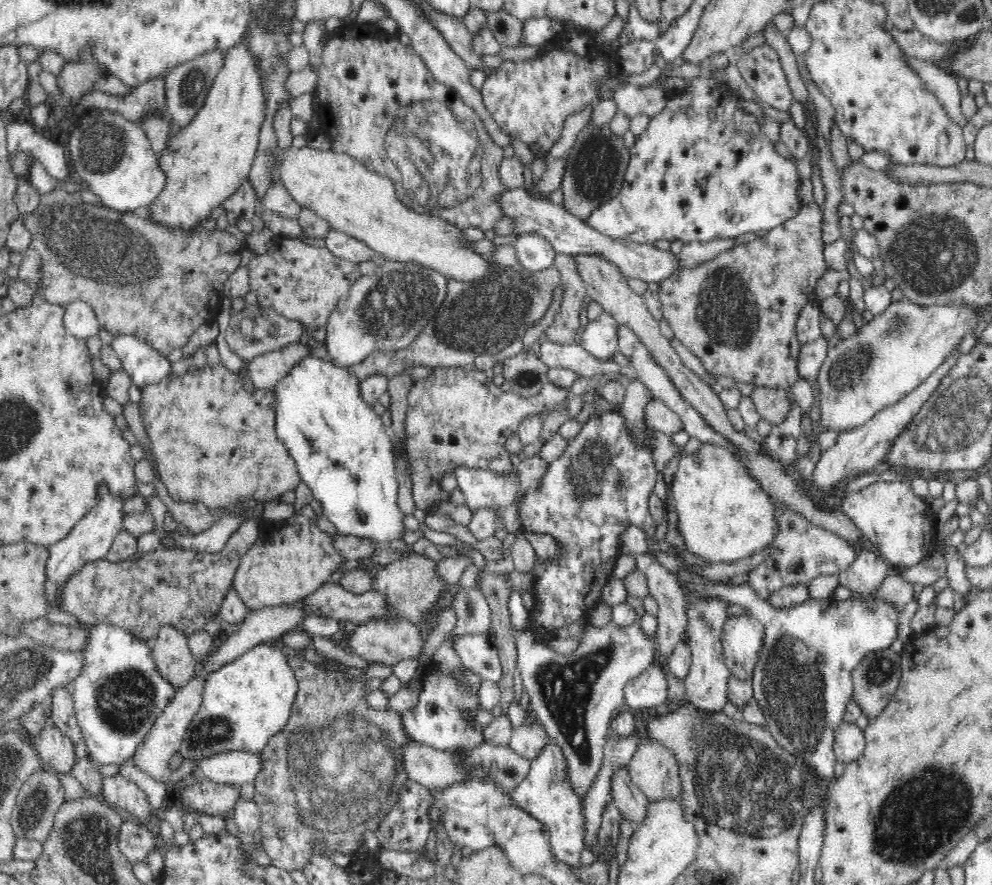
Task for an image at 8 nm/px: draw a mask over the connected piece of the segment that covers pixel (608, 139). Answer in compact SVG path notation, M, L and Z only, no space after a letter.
M588 124L576 136L576 142L564 157L566 164L562 176L562 204L584 221L593 210L612 200L620 192L629 163L629 149L626 148L623 137L614 135L610 126L594 127Z

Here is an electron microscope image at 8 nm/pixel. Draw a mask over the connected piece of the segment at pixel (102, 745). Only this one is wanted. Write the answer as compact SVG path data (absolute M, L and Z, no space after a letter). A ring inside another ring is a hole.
M78 622L76 626L86 629L87 641L80 650L84 657L80 674L66 685L73 695L75 717L90 757L100 766L122 765L129 762L131 756L142 746L154 721L164 712L166 704L174 698L177 690L171 688L155 668L154 661L150 658L150 641L131 636L126 629L110 624L84 625Z

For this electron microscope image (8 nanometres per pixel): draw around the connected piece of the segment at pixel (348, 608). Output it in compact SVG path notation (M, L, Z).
M332 581L325 583L318 591L305 597L300 602L304 604L307 616L310 616L310 614L326 615L336 620L344 620L345 622L350 620L350 622L356 625L366 625L370 624L370 622L392 622L392 620L400 618L398 611L389 602L389 596L377 591L353 594Z

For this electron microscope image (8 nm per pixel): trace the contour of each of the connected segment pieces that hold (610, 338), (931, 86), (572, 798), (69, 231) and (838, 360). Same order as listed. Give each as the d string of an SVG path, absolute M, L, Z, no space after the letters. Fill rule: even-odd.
M603 311L597 319L588 322L582 332L581 342L584 349L600 361L608 361L617 351L618 324L615 318Z
M908 57L906 61L908 61L908 67L913 68L924 81L927 89L934 93L950 119L963 128L968 120L963 116L961 110L962 94L958 83L956 83L957 79L939 66L924 62L918 58Z
M552 739L540 754L530 761L528 776L510 793L513 802L528 811L545 825L549 832L553 853L558 860L575 868L585 846L583 806L578 796L571 792L565 780L565 760Z
M20 182L14 193L14 202L20 211L20 218L24 222L24 226L30 231L32 247L38 251L42 260L41 277L37 284L37 290L42 293L44 299L50 303L63 306L81 300L94 309L99 322L99 330L108 330L115 336L120 334L137 335L138 338L145 339L146 342L150 343L150 346L154 347L154 350L161 351L165 356L168 356L176 348L182 349L183 346L186 346L190 342L192 334L196 332L196 328L206 324L210 318L216 315L219 310L219 303L224 297L224 282L236 268L241 266L242 251L245 250L245 246L238 238L237 233L230 233L230 230L220 230L217 226L214 231L210 231L198 226L198 228L192 230L189 238L186 238L186 234L166 234L166 230L158 230L158 225L150 226L150 222L146 222L144 218L140 218L136 213L111 212L110 208L106 206L99 208L83 202L79 197L74 198L74 194L70 193L70 190L56 188L39 194L32 183Z
M906 298L891 302L884 313L874 315L872 320L865 323L859 331L847 339L839 340L834 348L827 352L817 376L817 384L820 388L821 432L834 430L842 433L858 428L886 406L898 402L918 384L922 384L922 381L942 364L950 351L958 350L962 338L971 333L974 325L975 314L971 312L970 305L960 303L922 307Z

